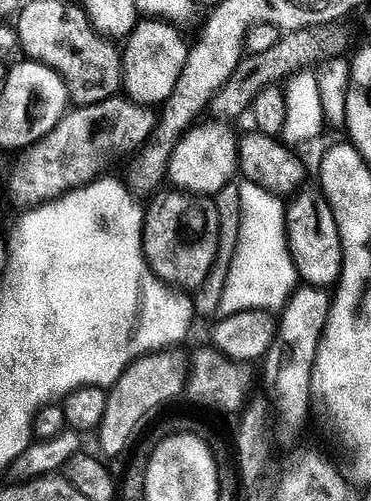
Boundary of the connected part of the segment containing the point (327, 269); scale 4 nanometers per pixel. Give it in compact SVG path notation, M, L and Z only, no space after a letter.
M316 187L306 188L301 188L286 205L289 251L292 252L299 280L305 286L332 287L339 282L340 273L344 269L344 252L338 223L323 192Z

